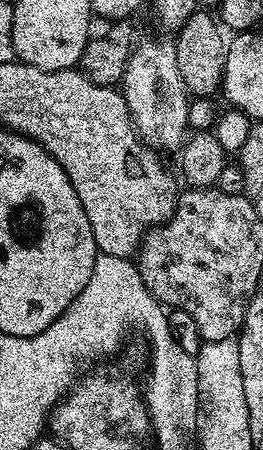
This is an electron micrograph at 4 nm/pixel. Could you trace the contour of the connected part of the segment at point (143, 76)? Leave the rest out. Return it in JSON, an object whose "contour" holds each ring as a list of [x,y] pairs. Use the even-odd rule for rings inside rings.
{"contour":[[[172,39],[145,40],[136,45],[125,67],[119,91],[127,102],[133,124],[141,140],[162,153],[176,153],[187,139],[191,97],[179,74],[177,46]]]}

